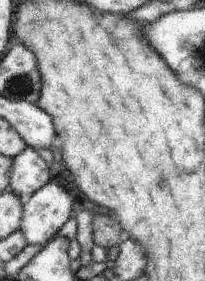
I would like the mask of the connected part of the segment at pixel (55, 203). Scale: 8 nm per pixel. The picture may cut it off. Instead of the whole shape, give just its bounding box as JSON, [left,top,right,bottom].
[20,182,73,245]

